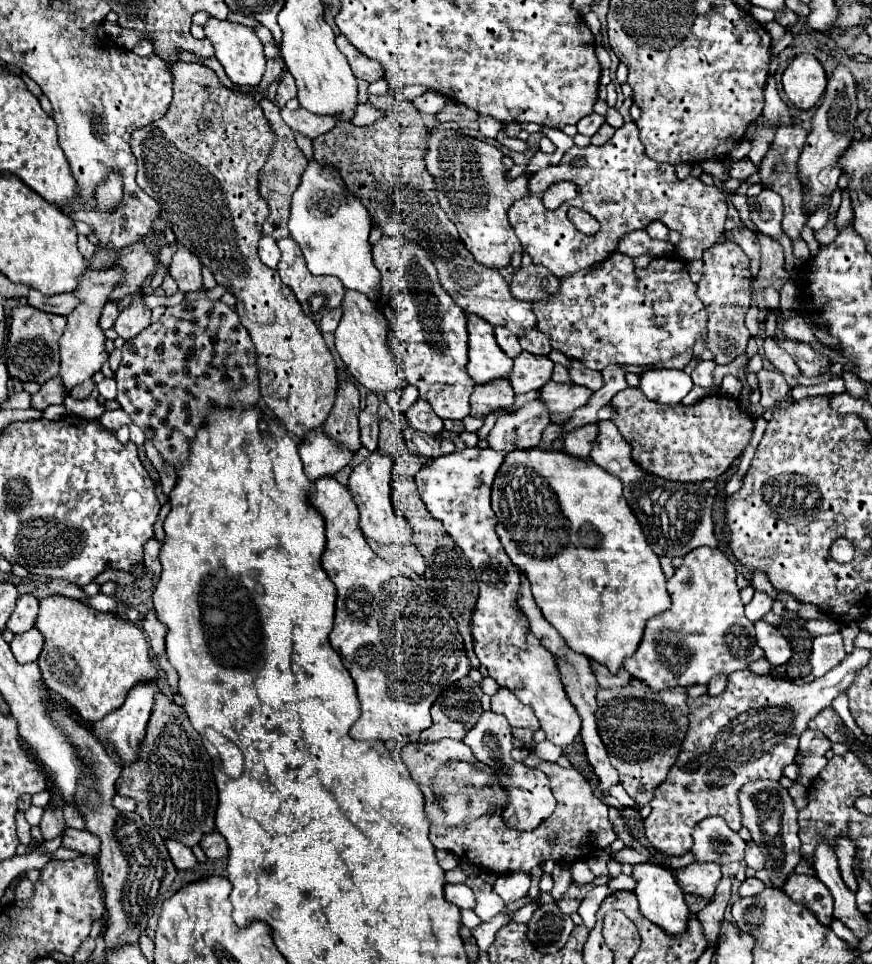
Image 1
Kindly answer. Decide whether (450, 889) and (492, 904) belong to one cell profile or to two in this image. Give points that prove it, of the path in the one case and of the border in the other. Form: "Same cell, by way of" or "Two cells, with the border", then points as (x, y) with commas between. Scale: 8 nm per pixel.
Two cells, with the border (465, 884), (467, 884), (467, 886), (469, 886), (469, 888), (471, 888), (471, 890), (475, 893), (476, 906), (474, 910)

